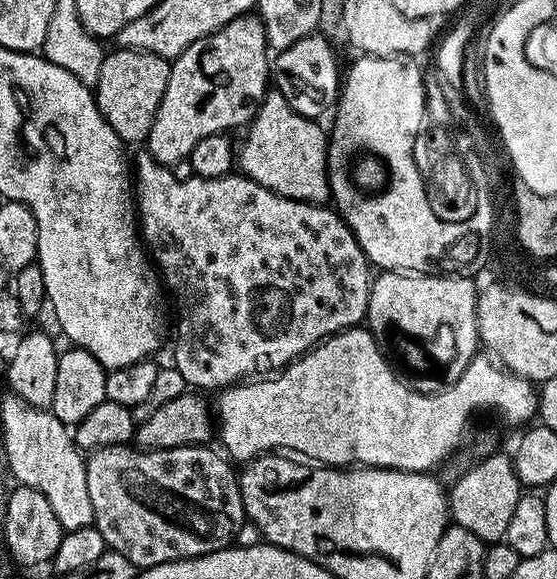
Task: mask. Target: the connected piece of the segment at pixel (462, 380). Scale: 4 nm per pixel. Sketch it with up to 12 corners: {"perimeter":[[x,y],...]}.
{"perimeter":[[361,325],[272,377],[224,388],[215,427],[244,465],[426,473],[476,411],[537,415],[485,353],[433,395]]}

